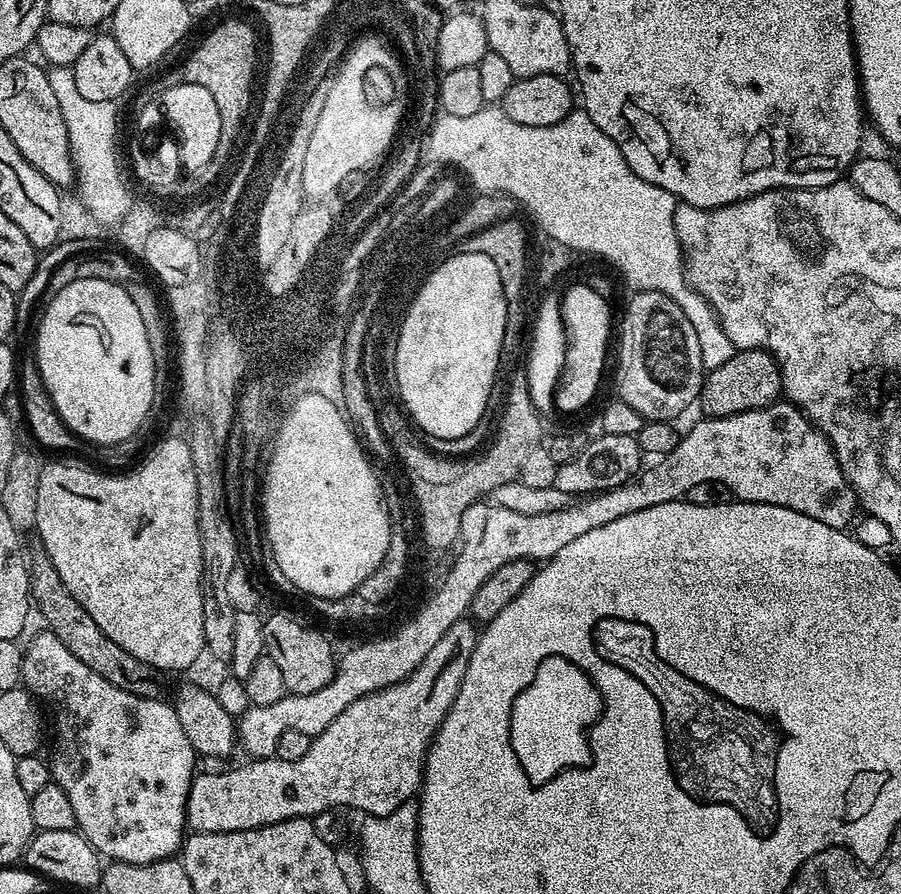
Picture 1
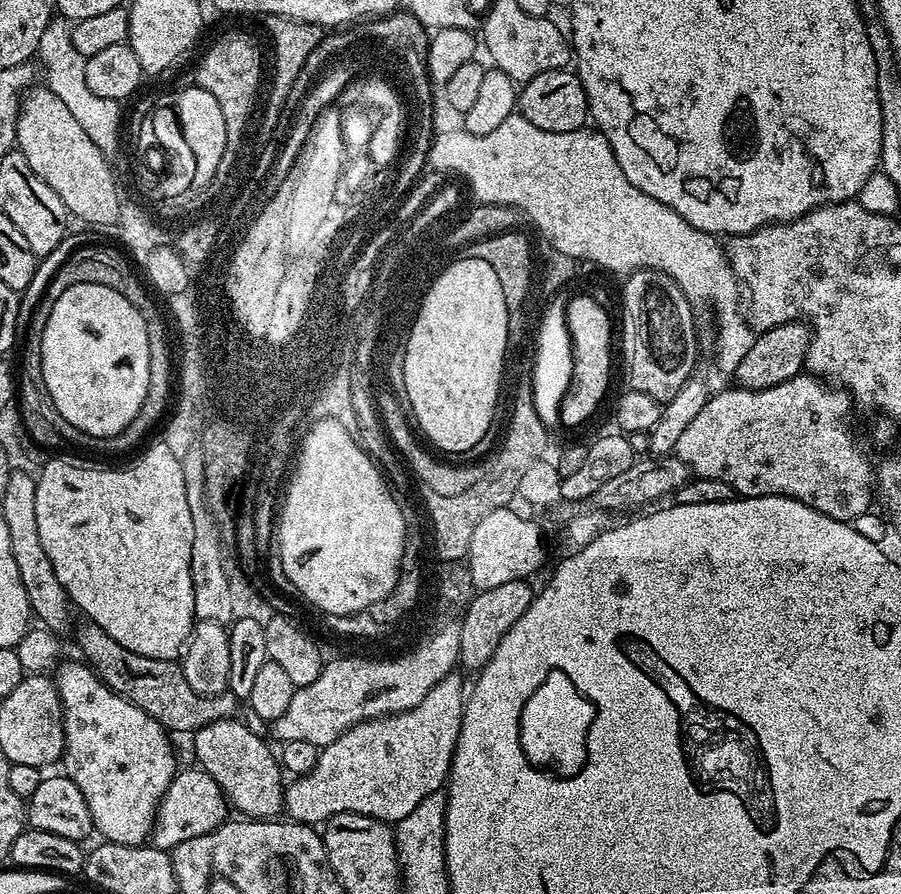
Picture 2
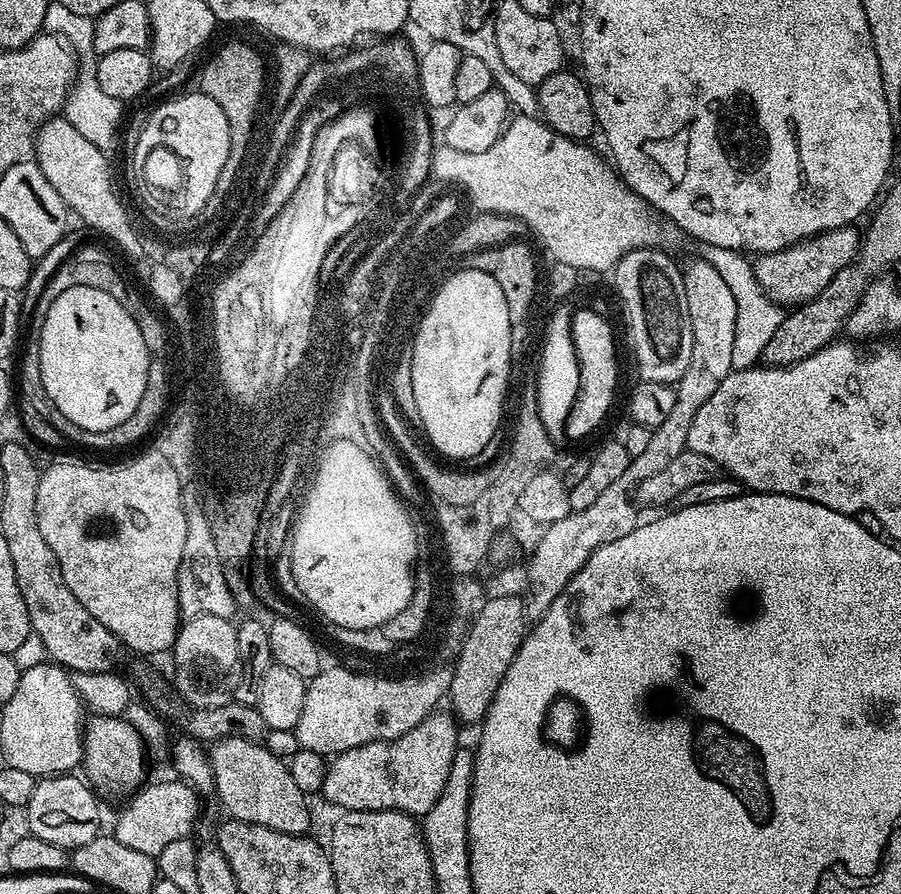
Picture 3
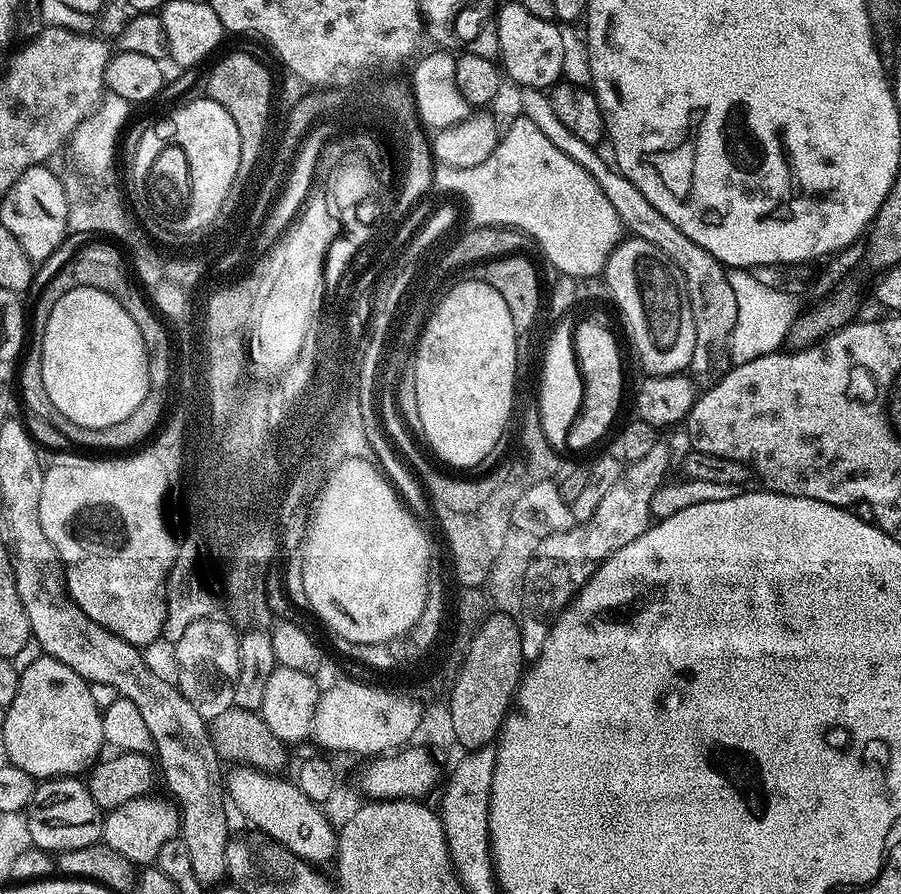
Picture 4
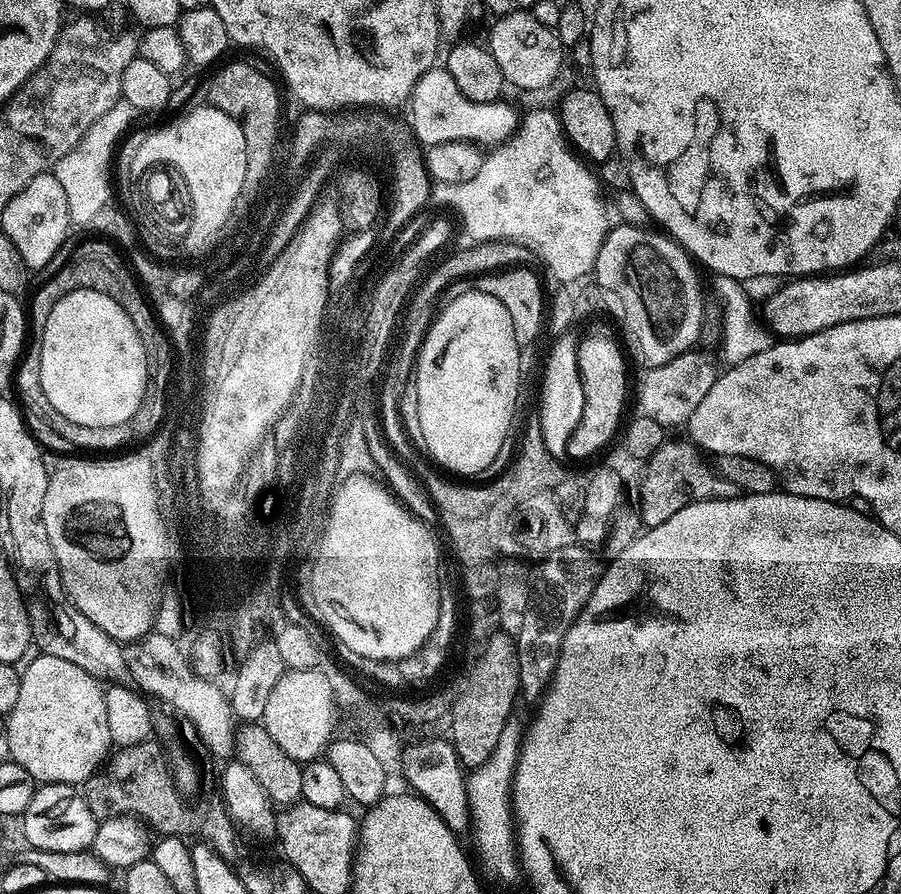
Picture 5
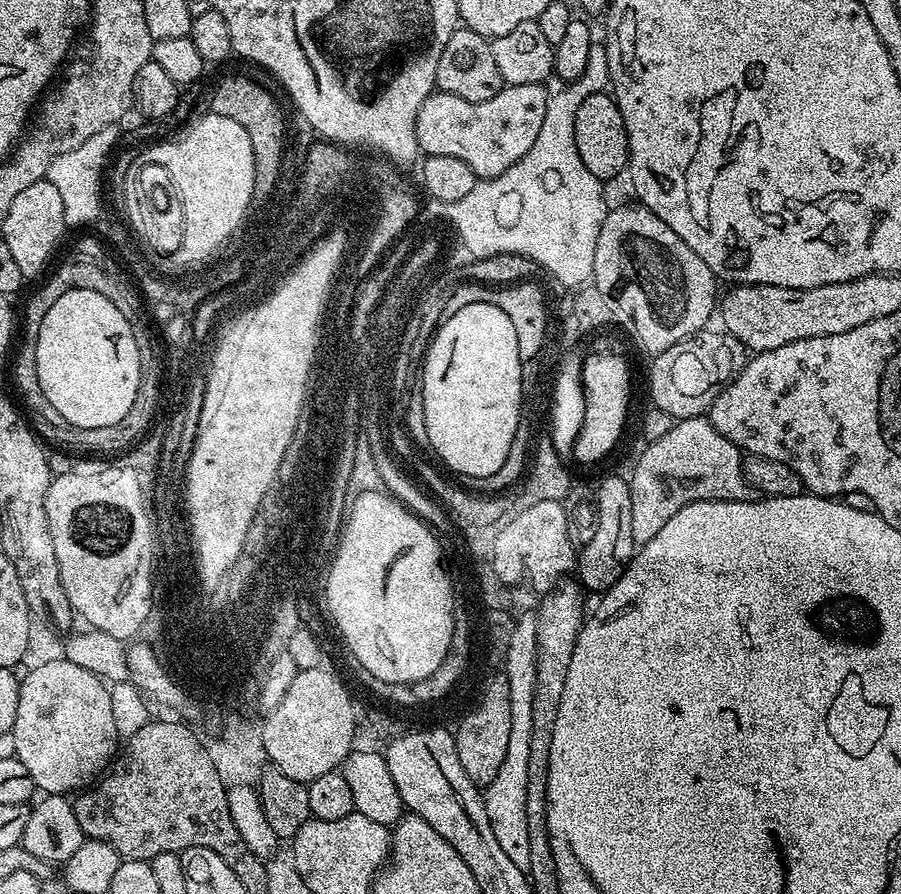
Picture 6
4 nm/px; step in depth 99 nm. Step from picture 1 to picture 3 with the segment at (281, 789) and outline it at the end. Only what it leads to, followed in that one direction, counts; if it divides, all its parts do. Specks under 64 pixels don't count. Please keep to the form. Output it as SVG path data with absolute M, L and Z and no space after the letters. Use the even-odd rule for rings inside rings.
M443 710L433 712L422 722L418 722L418 726L414 726L406 734L393 740L375 740L331 757L322 796L325 796L330 803L337 804L337 809L340 810L350 812L394 810L405 812L407 816L423 818L434 806L434 802L438 802L438 794L442 794L442 786L446 786L446 778L452 769L454 754L458 747L457 721L447 711L445 712ZM171 779L141 787L125 803L129 804L121 810L114 829L115 838L122 842L122 846L130 846L130 850L140 850L142 854L156 858L162 850L166 850L166 846L170 846L170 842L193 835L192 827L195 826L196 815L200 812L200 804L196 801L199 800L198 794L183 780Z

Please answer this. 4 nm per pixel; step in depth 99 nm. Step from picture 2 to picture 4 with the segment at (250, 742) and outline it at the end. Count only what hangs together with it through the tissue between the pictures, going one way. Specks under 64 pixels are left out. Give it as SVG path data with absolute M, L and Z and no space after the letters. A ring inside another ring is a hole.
M236 766L233 772L226 776L226 792L236 803L236 808L253 824L253 829L259 830L263 835L276 840L286 850L290 850L298 858L307 860L313 866L321 866L333 859L336 855L337 829L332 828L328 821L325 809L314 803L291 779L273 778L254 768Z

